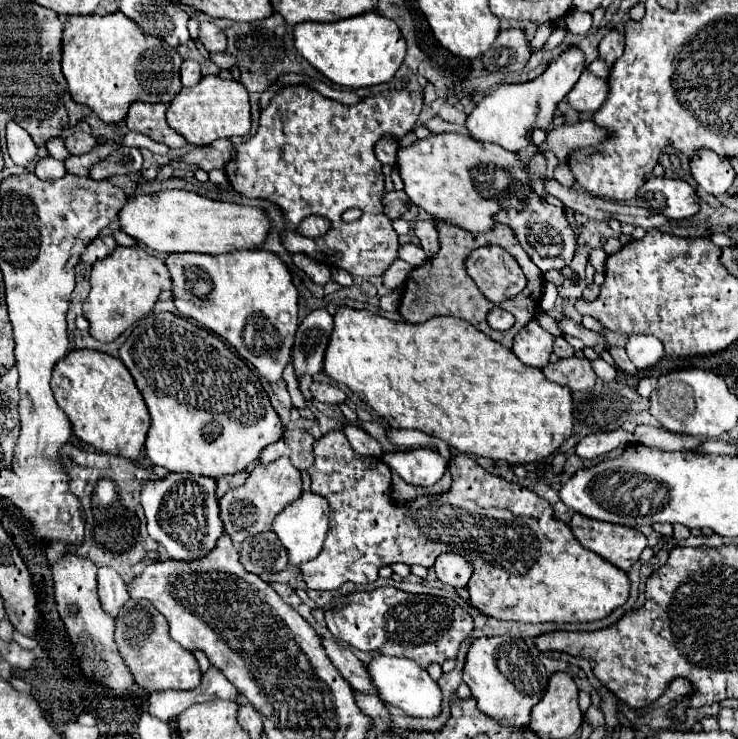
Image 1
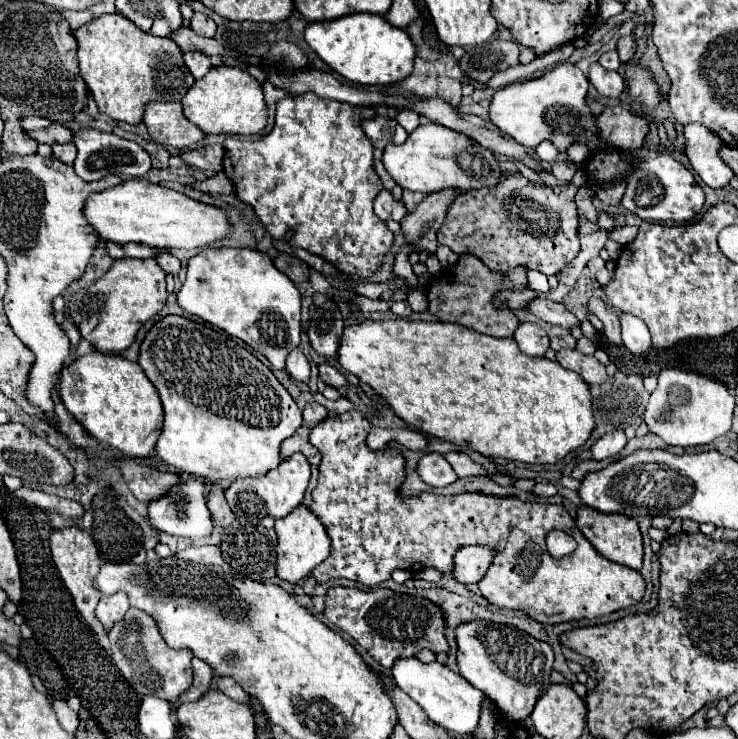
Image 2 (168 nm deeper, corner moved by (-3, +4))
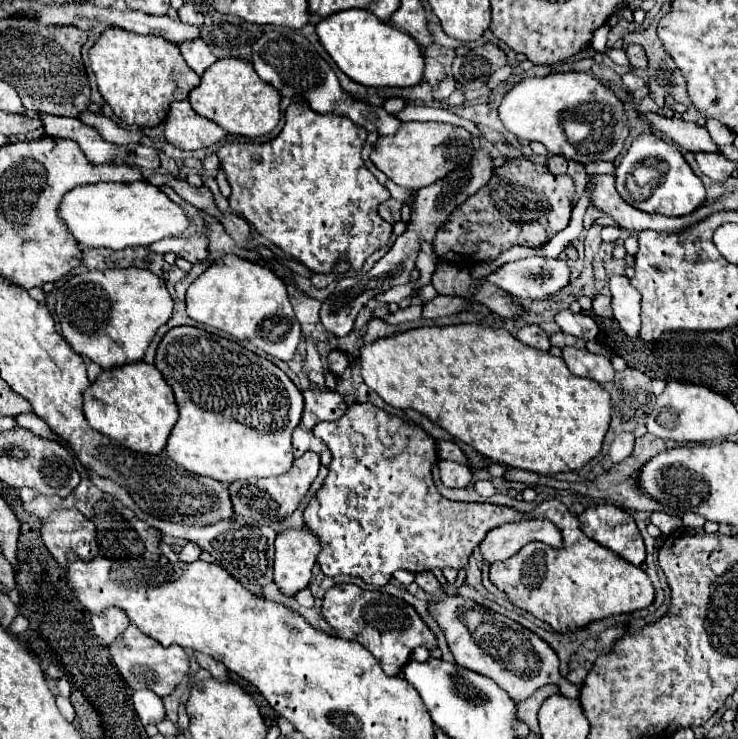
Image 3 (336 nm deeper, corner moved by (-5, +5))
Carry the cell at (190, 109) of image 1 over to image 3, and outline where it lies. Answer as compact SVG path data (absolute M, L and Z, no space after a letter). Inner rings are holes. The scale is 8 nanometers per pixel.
M224 58L214 62L204 74L200 86L190 92L192 108L208 118L218 122L224 130L234 136L258 138L270 134L280 122L280 92L274 86L268 86L252 68L252 62L238 58Z

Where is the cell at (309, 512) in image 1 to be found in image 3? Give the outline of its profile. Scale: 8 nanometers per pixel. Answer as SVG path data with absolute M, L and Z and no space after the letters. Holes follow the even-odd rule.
M290 528L276 536L274 582L284 596L294 596L308 588L318 550L318 540L306 528Z

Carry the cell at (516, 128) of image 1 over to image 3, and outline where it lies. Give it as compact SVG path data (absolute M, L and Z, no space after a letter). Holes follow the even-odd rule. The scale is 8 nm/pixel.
M586 72L524 78L504 96L500 104L500 120L520 140L538 140L548 152L562 154L568 160L582 164L600 160L614 162L630 134L624 104L610 88ZM584 140L586 144L580 144Z

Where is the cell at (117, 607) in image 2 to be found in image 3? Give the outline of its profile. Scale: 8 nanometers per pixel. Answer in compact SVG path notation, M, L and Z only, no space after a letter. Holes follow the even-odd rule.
M108 610L104 616L92 616L94 634L106 646L112 644L128 628L128 624L130 624L130 620L126 618L126 614L122 614L122 610Z

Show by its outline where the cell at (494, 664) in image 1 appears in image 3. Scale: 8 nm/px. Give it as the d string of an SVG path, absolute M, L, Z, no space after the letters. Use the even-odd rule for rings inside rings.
M432 572L418 574L416 584L434 596L428 600L428 608L432 618L442 628L456 664L494 678L494 682L498 682L498 686L504 686L510 698L514 698L518 704L540 686L556 684L560 680L556 652L534 632L502 614L480 606L472 598L446 594Z

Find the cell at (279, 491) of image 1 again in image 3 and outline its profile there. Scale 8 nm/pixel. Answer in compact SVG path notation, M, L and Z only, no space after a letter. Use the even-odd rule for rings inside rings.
M306 452L300 458L296 458L294 466L282 476L238 480L238 482L230 484L230 498L234 498L234 512L238 516L252 518L252 520L258 520L258 522L262 522L262 520L282 520L298 508L300 500L304 498L310 484L318 476L318 470L320 470L320 456L316 452Z

